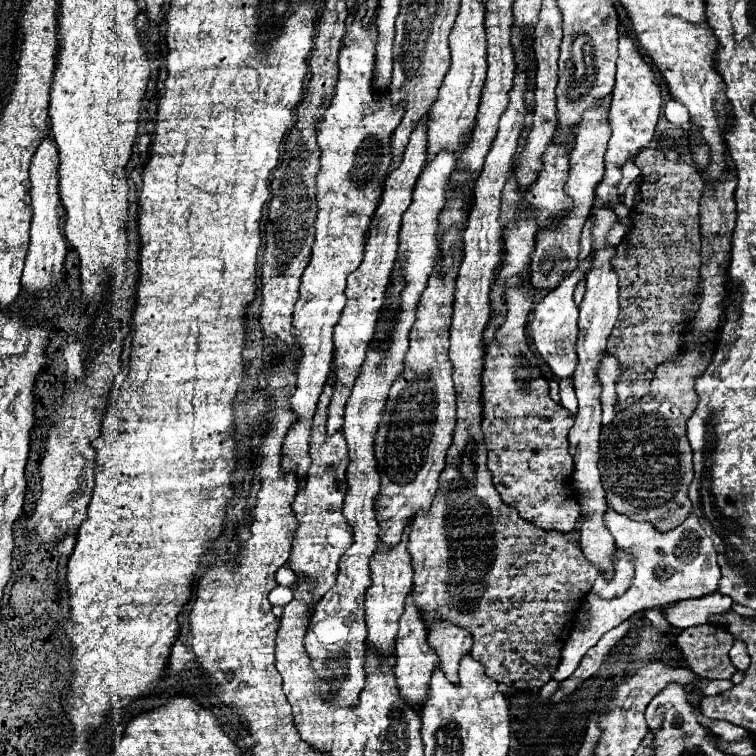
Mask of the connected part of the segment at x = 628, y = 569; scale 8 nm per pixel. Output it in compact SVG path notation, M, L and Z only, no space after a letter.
M615 550L615 576L605 582L603 578L597 578L593 584L591 592L597 596L603 596L603 599L611 599L613 596L621 596L629 586L633 578L633 560L629 554Z

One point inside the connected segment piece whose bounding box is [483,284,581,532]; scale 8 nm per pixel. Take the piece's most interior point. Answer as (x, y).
(525, 432)

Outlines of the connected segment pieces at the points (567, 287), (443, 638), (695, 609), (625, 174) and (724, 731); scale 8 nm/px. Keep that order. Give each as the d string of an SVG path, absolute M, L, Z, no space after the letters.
M585 258L581 262L581 266L567 278L561 282L561 286L553 292L549 292L535 308L533 312L533 320L531 320L531 336L533 342L537 346L537 350L541 352L541 356L545 358L545 362L549 364L549 368L553 370L553 374L557 378L571 378L573 370L577 366L577 352L575 352L575 342L577 342L577 306L573 302L573 290L577 286L577 282L581 278L587 276L589 268L591 268L591 260L593 258Z
M437 622L429 630L427 640L429 640L429 646L439 656L439 668L445 672L447 680L455 684L461 656L467 656L471 652L471 644L473 644L471 634L465 628Z
M715 592L715 594L703 596L699 600L685 600L685 604L679 604L679 602L669 604L663 610L663 616L671 626L685 630L689 626L705 624L713 614L723 614L723 612L731 610L731 604L733 604L733 600Z
M629 160L629 164L625 164L625 168L621 168L621 184L617 184L619 188L619 196L623 196L625 194L625 188L639 176L641 172L639 172L639 168L633 164L633 160Z
M697 712L697 720L701 722L701 726L709 728L715 736L723 738L723 740L729 740L729 742L735 742L735 740L741 740L741 738L747 738L749 734L745 730L741 730L739 726L733 726L725 720L709 720L705 718L701 712Z

